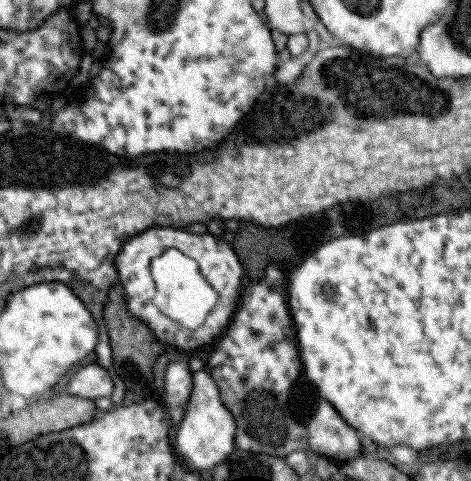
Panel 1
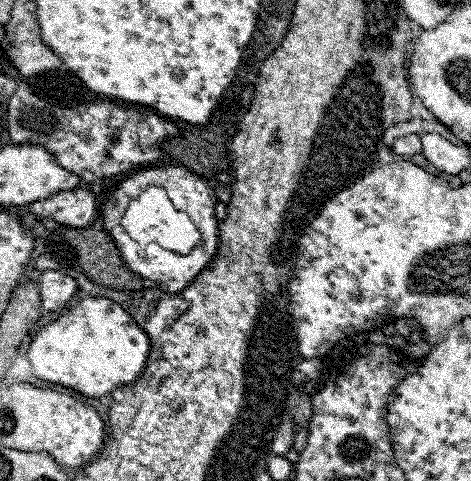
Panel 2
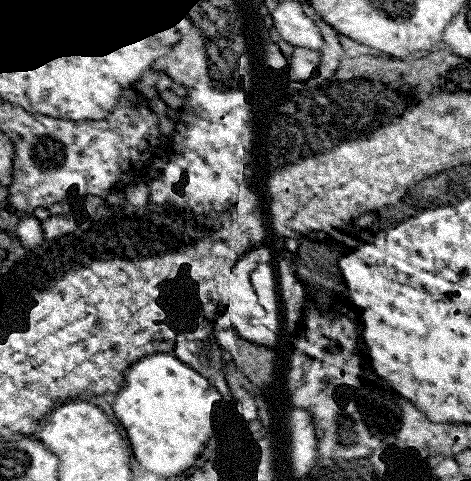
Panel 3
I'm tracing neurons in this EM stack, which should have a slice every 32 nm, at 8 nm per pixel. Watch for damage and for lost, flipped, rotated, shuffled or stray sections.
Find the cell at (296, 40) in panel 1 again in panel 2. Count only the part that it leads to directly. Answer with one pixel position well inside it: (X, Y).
(407, 145)

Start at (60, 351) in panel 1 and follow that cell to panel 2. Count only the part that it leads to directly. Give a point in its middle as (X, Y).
(94, 346)

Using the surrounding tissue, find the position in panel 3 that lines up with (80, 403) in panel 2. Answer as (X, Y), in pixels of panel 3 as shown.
(108, 425)

